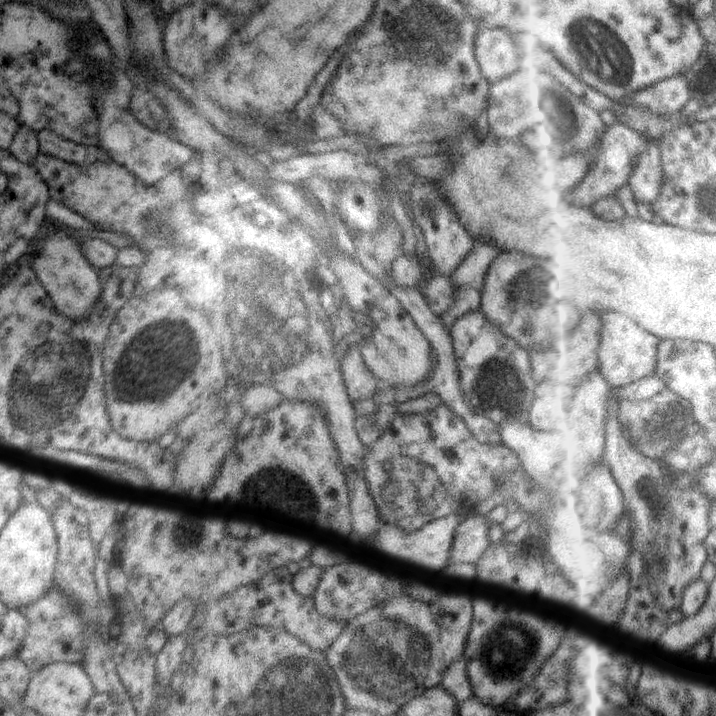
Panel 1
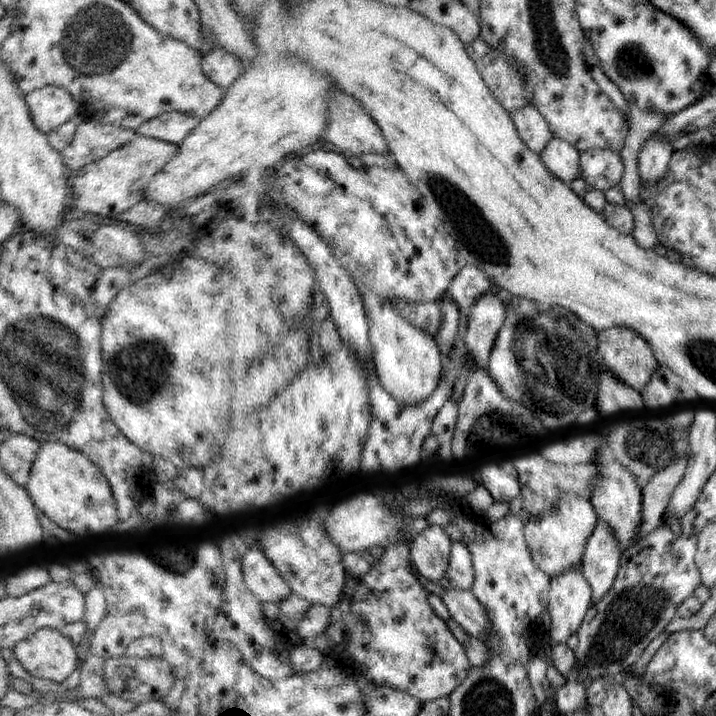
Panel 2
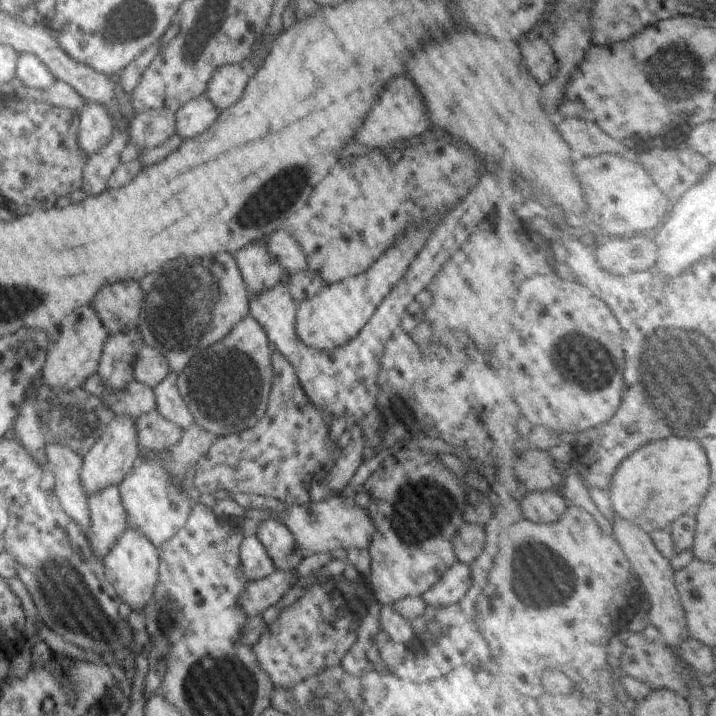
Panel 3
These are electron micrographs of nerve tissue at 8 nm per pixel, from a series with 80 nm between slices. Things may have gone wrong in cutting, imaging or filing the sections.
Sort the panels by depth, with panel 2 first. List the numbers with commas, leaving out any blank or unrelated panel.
2, 3, 1

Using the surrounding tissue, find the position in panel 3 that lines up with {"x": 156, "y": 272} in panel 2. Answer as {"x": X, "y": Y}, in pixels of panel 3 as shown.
{"x": 577, "y": 283}

